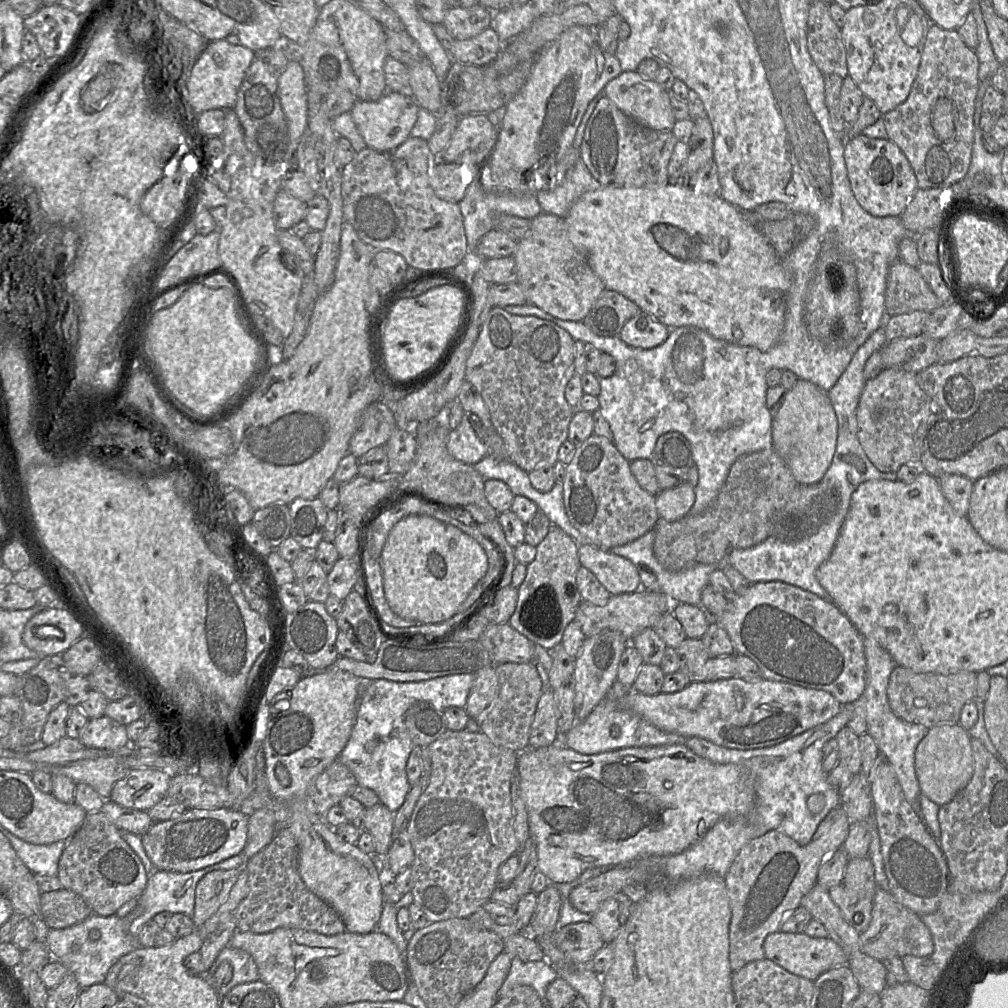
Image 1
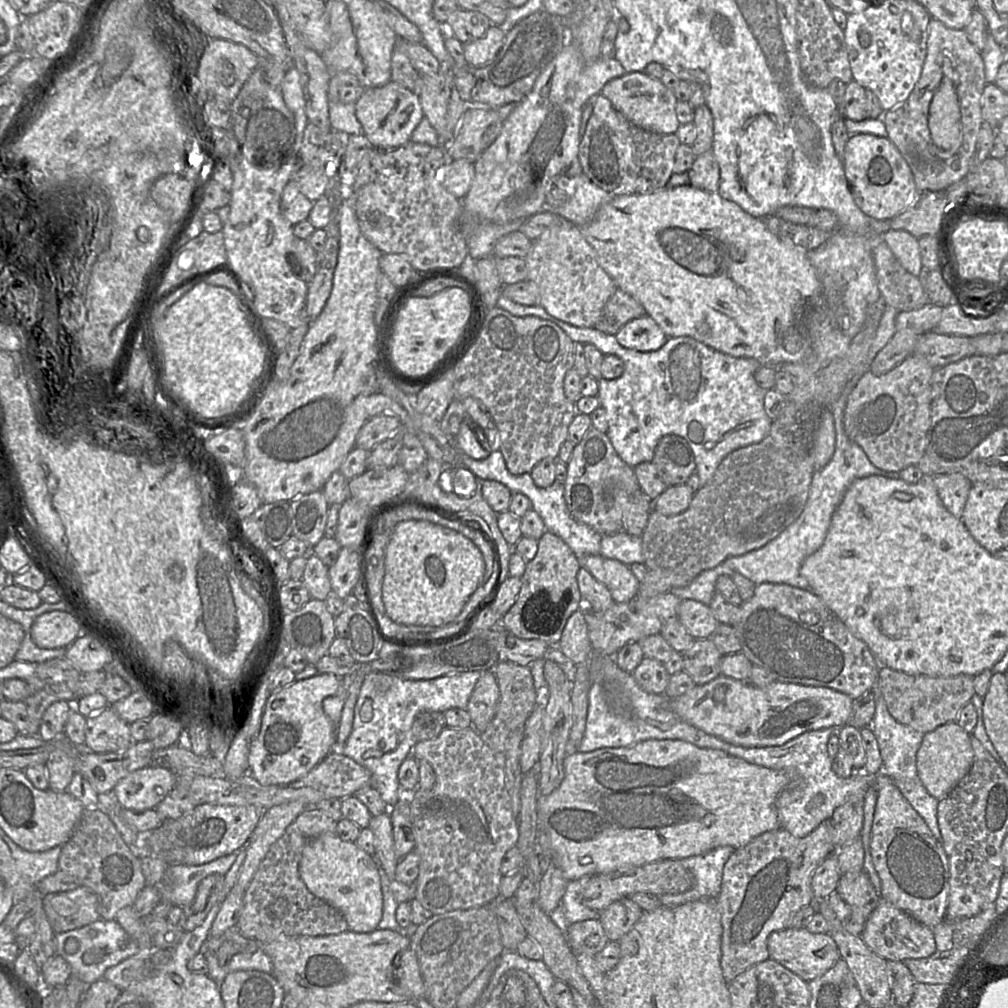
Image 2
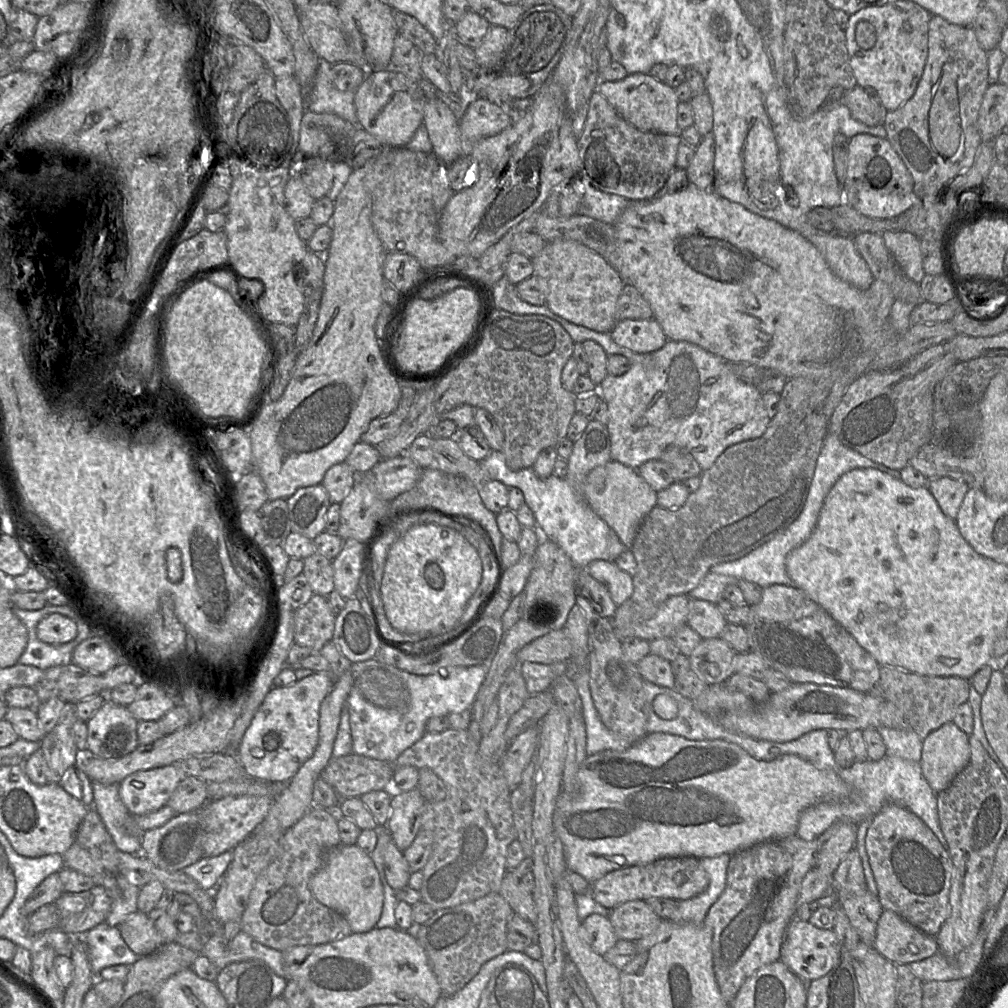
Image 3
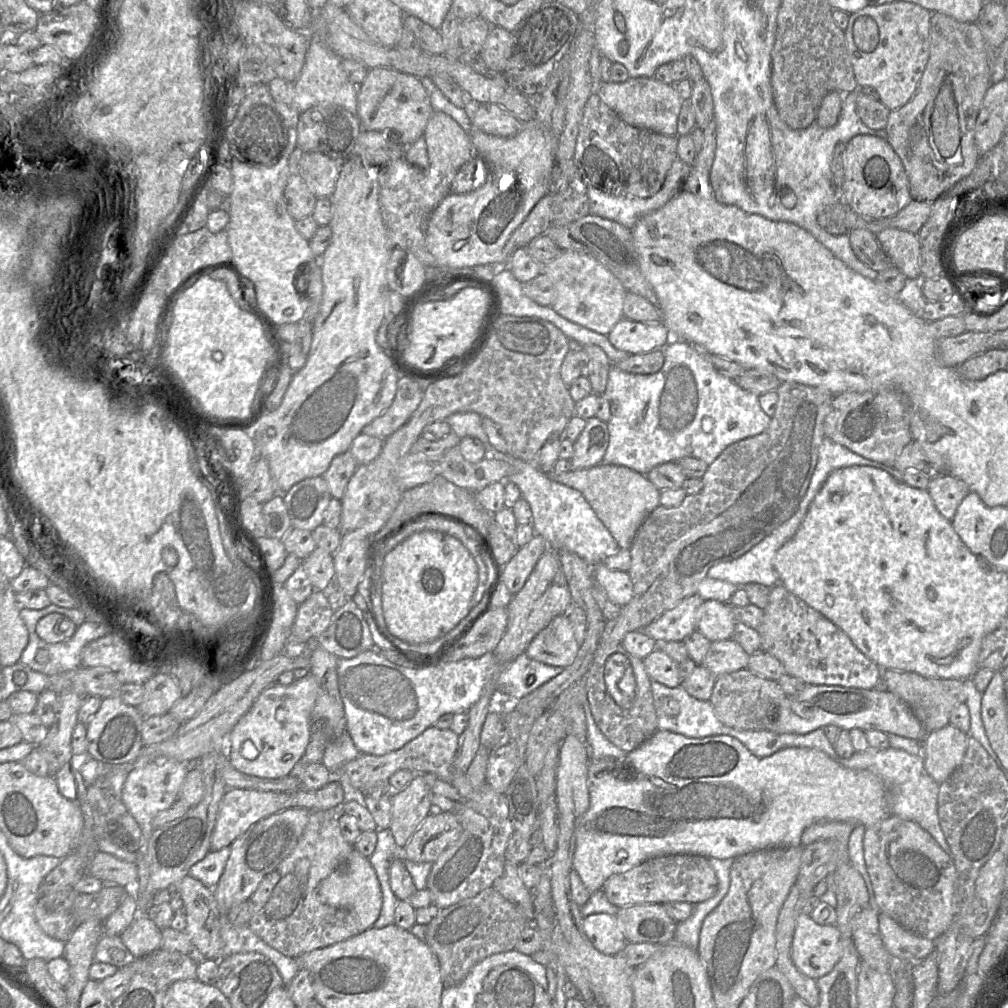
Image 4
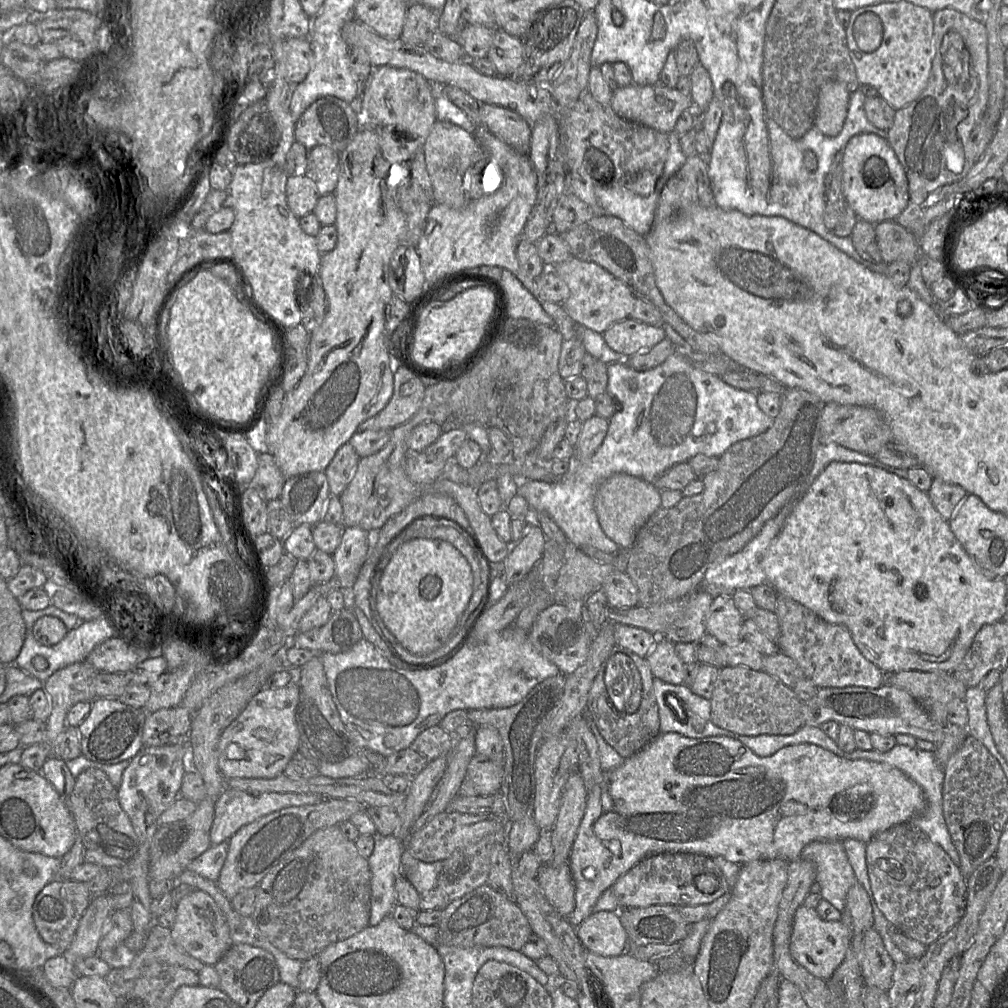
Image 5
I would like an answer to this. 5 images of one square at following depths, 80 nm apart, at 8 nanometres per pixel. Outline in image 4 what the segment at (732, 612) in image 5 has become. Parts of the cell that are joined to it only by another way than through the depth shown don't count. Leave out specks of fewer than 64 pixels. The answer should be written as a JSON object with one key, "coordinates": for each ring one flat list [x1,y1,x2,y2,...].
{"coordinates":[[707,600,697,612,696,630,711,642,730,639,735,625,730,603]]}

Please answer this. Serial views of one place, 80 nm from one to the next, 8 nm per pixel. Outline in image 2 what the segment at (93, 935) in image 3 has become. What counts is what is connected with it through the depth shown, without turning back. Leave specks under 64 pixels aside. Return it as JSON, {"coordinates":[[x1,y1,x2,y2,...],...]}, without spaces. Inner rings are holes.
{"coordinates":[[99,918,97,921,83,926,78,929,70,930,63,933,55,934,56,955,61,956,71,967,72,976,76,976,86,985,103,978,104,972,123,960,141,952,138,944,132,940,119,923,114,920,103,920],[90,931,96,931,96,936,91,937],[70,939,76,939,78,942,78,950,73,953,67,953,65,944]]}

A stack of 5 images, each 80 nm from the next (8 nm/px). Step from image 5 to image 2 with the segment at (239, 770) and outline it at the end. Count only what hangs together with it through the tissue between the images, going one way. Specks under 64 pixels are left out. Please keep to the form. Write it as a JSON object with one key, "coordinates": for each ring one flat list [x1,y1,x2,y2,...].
{"coordinates":[[333,673,294,681,273,692,266,704,258,735,249,750,249,774,263,785,288,784,305,777,336,747,336,725,323,711,323,700,335,695,340,678]]}

